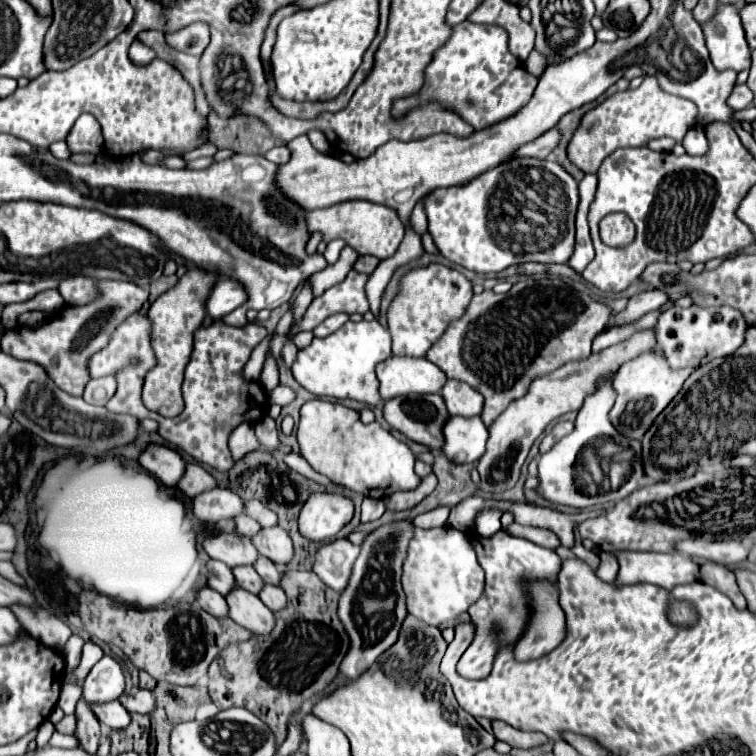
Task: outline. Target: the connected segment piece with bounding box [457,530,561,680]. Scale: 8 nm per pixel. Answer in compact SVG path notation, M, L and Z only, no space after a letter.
M499 530L491 538L469 534L469 542L481 568L485 570L485 590L481 598L469 608L469 616L477 626L477 634L473 644L461 656L457 672L469 680L481 680L489 676L493 668L497 646L503 642L517 642L527 626L529 604L525 602L527 598L521 588L521 580L555 580L561 570L561 560L553 550L537 546L525 538L509 536L505 530Z

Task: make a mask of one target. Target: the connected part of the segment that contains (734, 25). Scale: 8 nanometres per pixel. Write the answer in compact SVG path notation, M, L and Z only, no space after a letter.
M719 4L715 18L709 20L709 24L703 24L703 32L717 72L749 70L751 48L745 40L739 6Z

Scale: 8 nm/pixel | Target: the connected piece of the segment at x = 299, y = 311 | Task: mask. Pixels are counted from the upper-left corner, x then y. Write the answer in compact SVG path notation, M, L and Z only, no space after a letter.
M303 288L301 290L301 294L295 298L295 302L293 302L293 312L295 312L295 320L301 320L301 316L305 314L305 310L307 310L307 306L311 304L311 300L313 300L313 292L309 290L309 288Z

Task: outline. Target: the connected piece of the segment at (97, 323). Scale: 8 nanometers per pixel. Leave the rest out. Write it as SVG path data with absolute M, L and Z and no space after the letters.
M101 280L95 286L97 298L93 302L83 306L63 306L55 316L47 318L41 326L37 326L37 330L29 326L17 326L13 330L7 330L1 338L1 350L17 360L29 360L43 366L45 374L63 392L71 396L81 396L85 384L91 380L89 358L105 348L115 328L125 322L125 318L139 312L149 298L149 292L133 282Z

